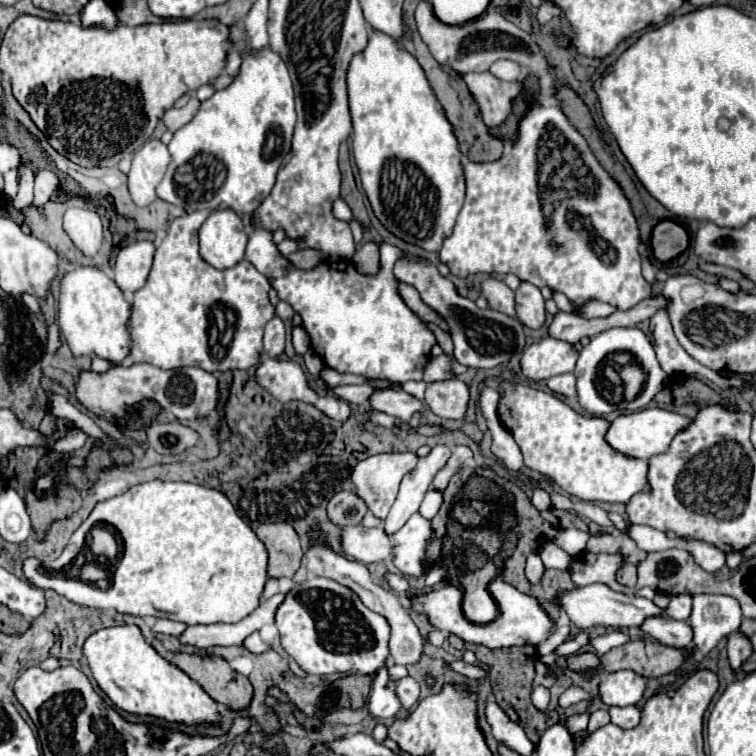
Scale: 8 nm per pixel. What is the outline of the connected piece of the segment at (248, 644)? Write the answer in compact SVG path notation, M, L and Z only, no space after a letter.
M253 633L253 635L249 635L249 637L245 639L243 647L245 647L249 653L253 653L253 655L261 655L261 653L265 653L271 645L269 645L267 641L263 641L259 633Z

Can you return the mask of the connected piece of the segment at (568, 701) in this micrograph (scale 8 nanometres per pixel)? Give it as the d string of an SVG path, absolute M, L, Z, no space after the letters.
M571 685L559 698L559 705L562 708L567 708L580 700L585 700L588 702L588 704L590 704L593 697L585 692L582 688Z

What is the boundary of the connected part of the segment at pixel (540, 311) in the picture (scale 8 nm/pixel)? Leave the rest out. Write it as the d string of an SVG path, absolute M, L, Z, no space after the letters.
M521 283L515 291L517 317L529 329L541 329L545 325L545 299L541 291L531 283Z

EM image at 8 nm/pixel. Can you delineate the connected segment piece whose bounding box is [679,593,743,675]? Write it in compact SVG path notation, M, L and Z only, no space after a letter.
M711 593L693 595L693 613L689 617L689 625L693 627L693 651L687 655L687 663L679 675L689 673L723 637L737 631L741 619L741 607L733 597Z

